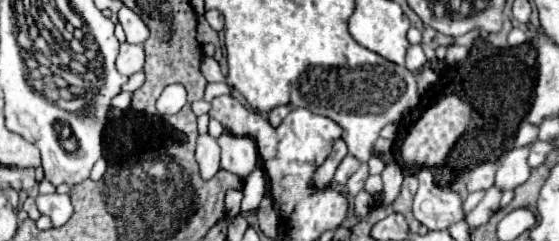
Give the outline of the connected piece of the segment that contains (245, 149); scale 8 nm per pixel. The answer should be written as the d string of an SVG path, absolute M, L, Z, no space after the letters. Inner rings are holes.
M224 131L218 137L218 145L222 149L222 165L220 165L222 169L246 179L252 173L252 169L258 165L258 149L254 139L236 137Z

